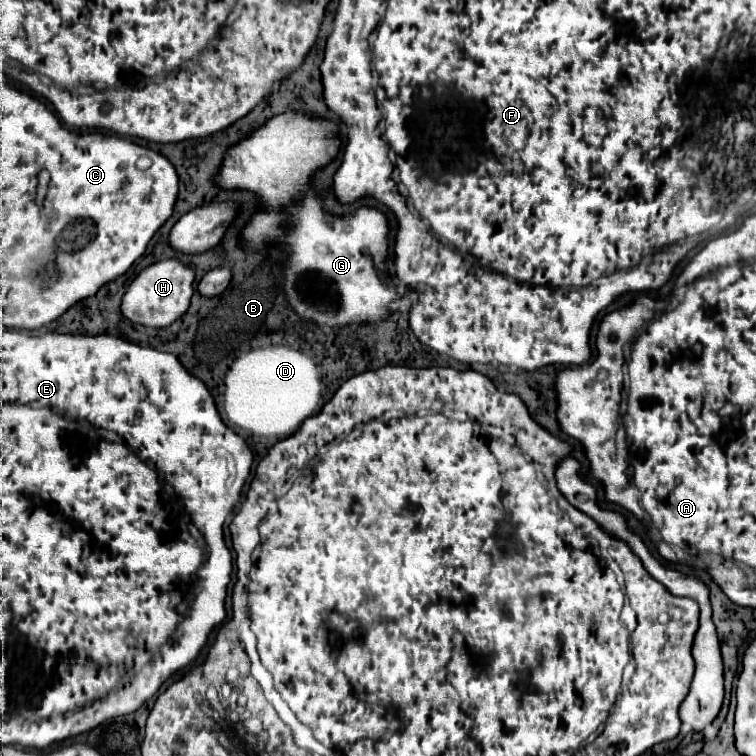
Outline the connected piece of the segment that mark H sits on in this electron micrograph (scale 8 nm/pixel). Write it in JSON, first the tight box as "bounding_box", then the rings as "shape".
{"bounding_box":[120,259,194,327],"shape":[[[166,259],[158,261],[150,267],[146,267],[128,287],[120,311],[124,317],[128,317],[132,323],[144,325],[144,327],[168,327],[174,323],[178,317],[182,317],[190,305],[192,297],[192,283],[194,283],[194,269],[176,261],[176,259]]]}

